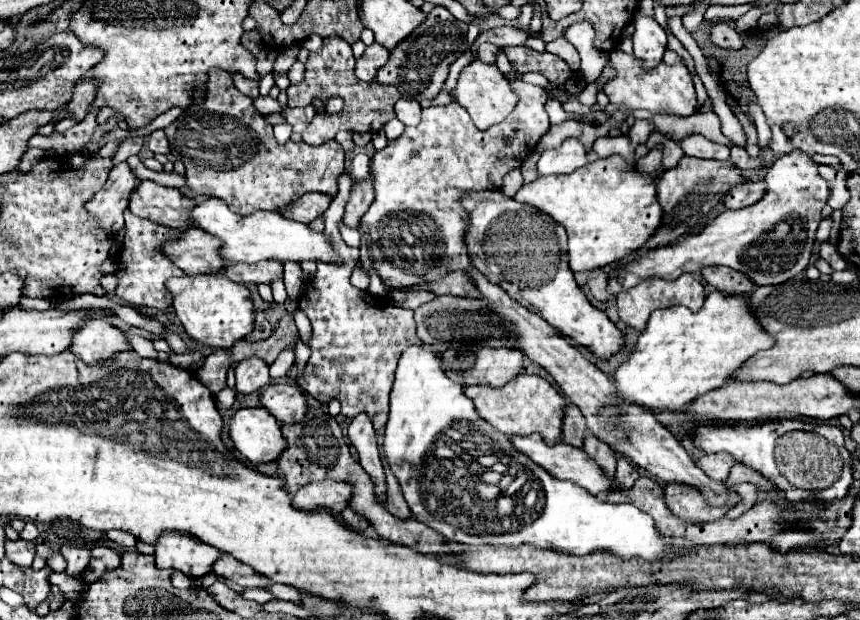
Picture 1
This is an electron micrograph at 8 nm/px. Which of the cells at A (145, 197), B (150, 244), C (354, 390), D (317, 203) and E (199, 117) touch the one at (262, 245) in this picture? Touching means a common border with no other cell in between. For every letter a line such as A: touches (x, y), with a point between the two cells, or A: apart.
A: touches (189, 212)
B: apart
C: touches (335, 251)
D: touches (292, 219)
E: touches (237, 212)

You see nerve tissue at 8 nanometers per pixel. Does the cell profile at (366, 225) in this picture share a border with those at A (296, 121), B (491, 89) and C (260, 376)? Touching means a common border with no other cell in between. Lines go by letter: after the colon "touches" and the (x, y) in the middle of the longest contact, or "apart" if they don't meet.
A: apart
B: touches (495, 124)
C: apart

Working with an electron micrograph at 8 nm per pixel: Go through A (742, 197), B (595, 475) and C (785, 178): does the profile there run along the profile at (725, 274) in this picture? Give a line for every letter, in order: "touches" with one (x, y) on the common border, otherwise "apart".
A: apart
B: apart
C: touches (730, 268)

